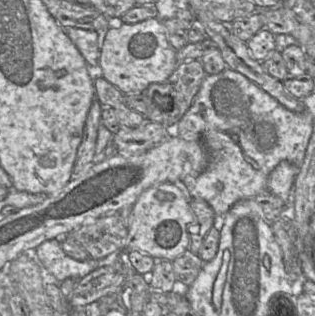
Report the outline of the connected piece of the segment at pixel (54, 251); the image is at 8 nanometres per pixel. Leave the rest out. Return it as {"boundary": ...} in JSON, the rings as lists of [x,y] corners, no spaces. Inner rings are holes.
{"boundary":[[[50,239],[42,242],[32,255],[39,265],[60,283],[66,278],[80,280],[97,268],[108,266],[119,260],[121,250],[116,250],[102,259],[87,258],[79,261],[64,253],[60,240]]]}

